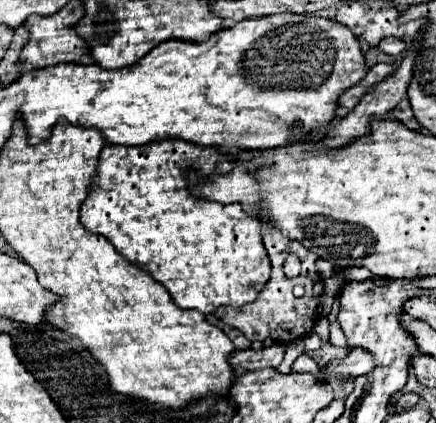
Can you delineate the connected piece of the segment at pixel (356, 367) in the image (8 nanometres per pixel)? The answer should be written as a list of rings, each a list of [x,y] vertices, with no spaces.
[[[352,349],[346,359],[332,359],[328,363],[328,367],[320,373],[318,381],[328,381],[332,377],[354,379],[354,377],[370,373],[372,367],[374,367],[374,359],[372,359],[372,355],[368,351]]]

